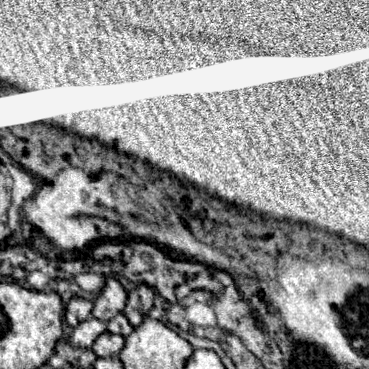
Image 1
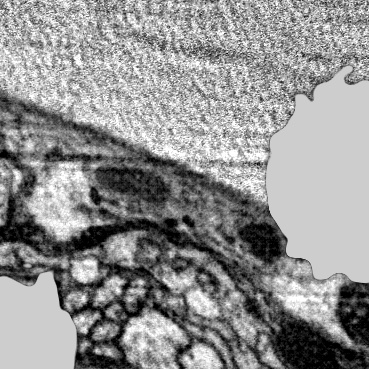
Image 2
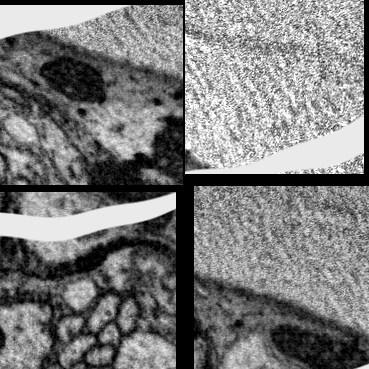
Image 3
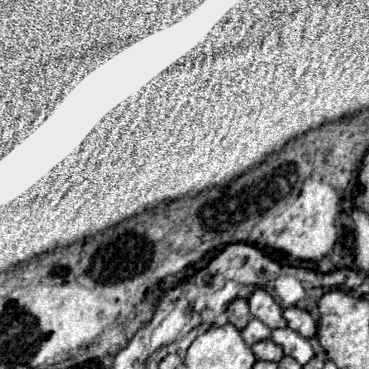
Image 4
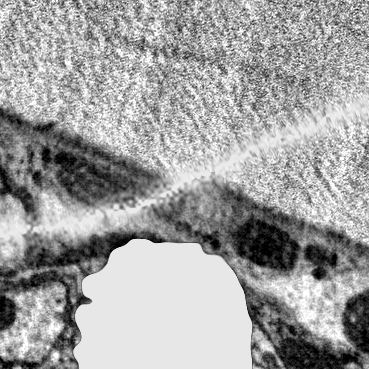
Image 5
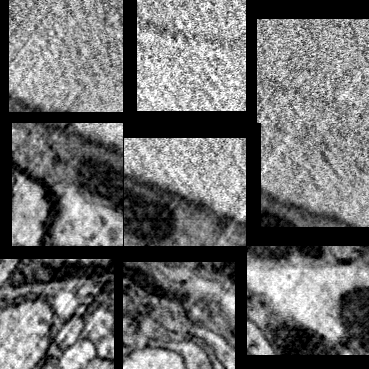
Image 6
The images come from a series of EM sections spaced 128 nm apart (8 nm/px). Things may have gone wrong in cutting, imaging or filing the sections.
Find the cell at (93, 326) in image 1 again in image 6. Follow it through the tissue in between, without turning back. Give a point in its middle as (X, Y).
(75, 360)

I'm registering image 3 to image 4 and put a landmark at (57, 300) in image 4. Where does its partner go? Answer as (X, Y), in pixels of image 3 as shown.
(137, 121)

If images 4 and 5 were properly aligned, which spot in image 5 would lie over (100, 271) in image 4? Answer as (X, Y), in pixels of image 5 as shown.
(286, 252)

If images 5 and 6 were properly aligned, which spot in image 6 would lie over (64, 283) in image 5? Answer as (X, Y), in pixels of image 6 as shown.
(46, 300)

